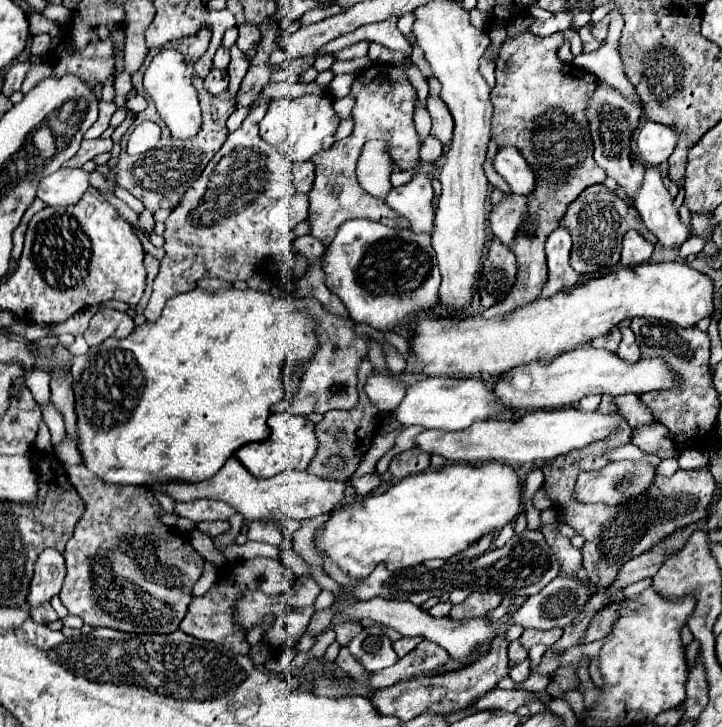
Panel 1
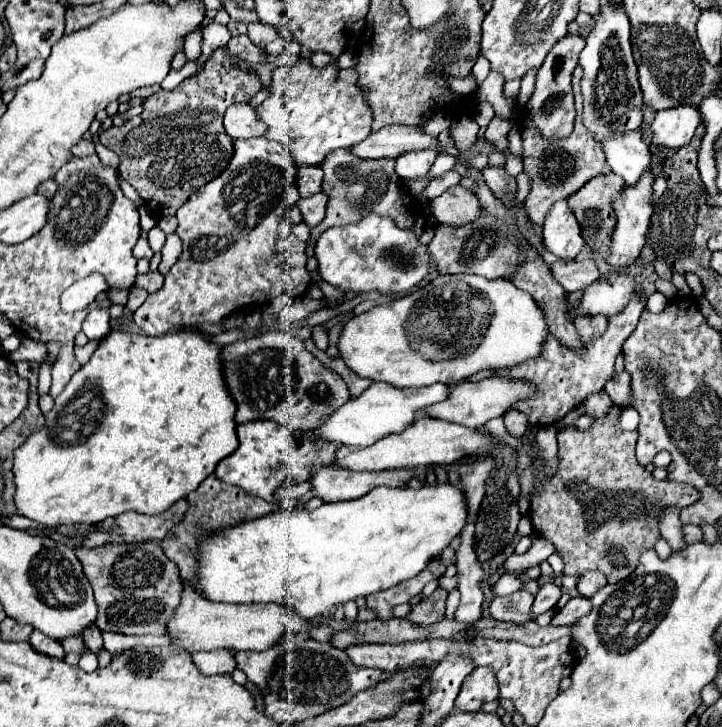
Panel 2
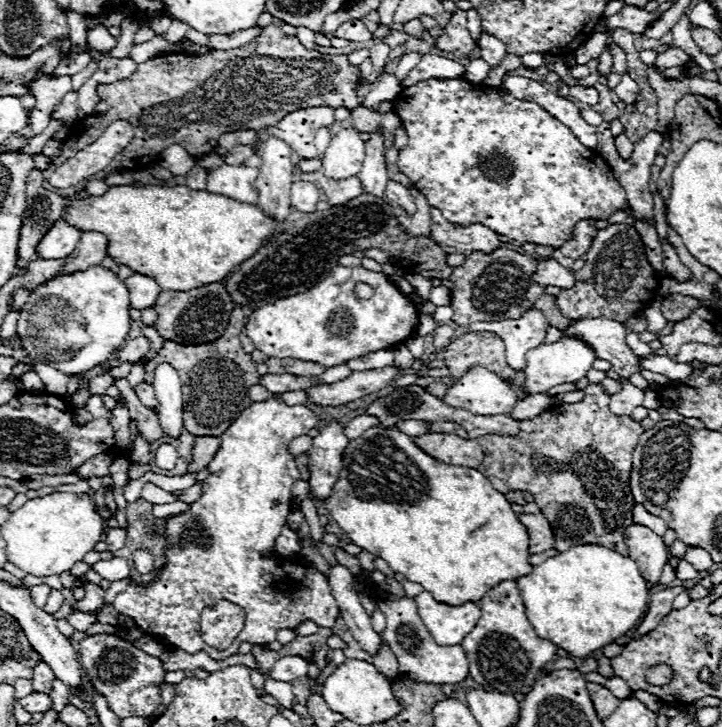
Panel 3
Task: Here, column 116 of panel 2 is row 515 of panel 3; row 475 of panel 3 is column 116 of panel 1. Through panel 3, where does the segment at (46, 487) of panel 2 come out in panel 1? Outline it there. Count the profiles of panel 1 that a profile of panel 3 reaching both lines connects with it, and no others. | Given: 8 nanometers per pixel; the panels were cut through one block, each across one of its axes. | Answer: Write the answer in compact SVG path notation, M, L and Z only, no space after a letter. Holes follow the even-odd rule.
M220 288L216 292L206 292L206 290L190 290L180 296L174 296L166 302L162 316L156 322L146 322L142 326L136 326L134 332L122 340L118 338L108 338L102 342L102 346L92 346L88 354L76 356L74 366L72 366L72 378L74 378L74 394L76 394L76 414L78 414L78 436L80 444L78 450L84 456L84 464L90 472L94 472L98 478L110 484L134 484L134 486L154 486L162 482L172 482L172 480L182 480L182 482L202 482L212 478L222 464L242 446L250 442L262 442L270 436L270 426L266 424L270 416L270 408L276 406L280 400L286 398L290 392L286 386L284 370L290 362L296 364L296 378L292 382L292 390L298 388L300 376L302 376L302 366L306 358L314 356L314 350L318 348L318 322L306 314L306 310L294 310L292 308L292 298L282 296L276 298L270 292L260 292L252 288L236 290L236 288Z

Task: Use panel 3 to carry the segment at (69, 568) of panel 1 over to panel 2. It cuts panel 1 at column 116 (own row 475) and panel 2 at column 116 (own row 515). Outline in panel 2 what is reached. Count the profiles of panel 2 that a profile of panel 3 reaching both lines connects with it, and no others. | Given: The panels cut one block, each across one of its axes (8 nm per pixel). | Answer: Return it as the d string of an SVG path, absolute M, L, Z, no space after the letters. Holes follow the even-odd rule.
M156 542L106 544L100 548L78 546L74 552L82 562L84 574L96 596L96 626L100 630L112 630L128 636L166 634L166 618L170 618L170 614L178 608L182 582L176 562L172 562Z

